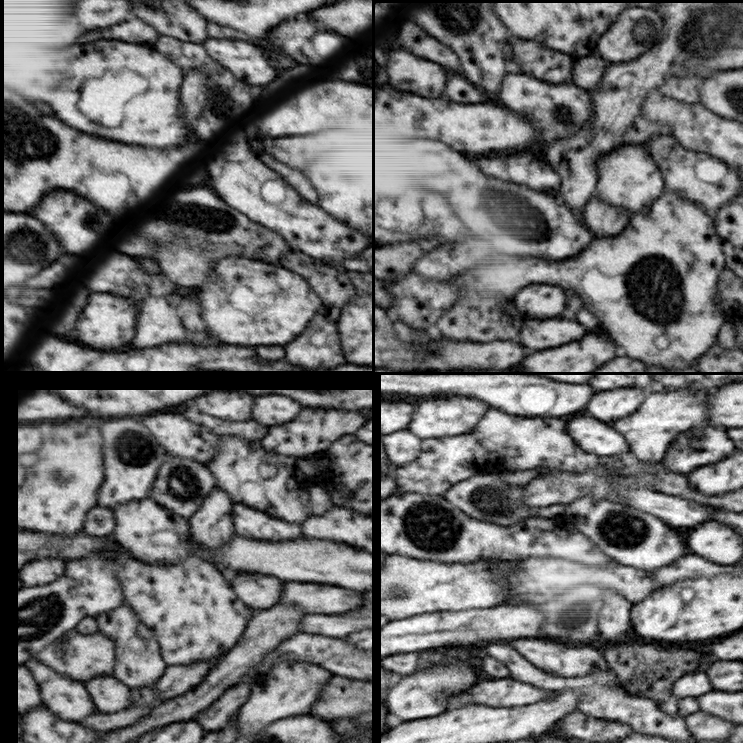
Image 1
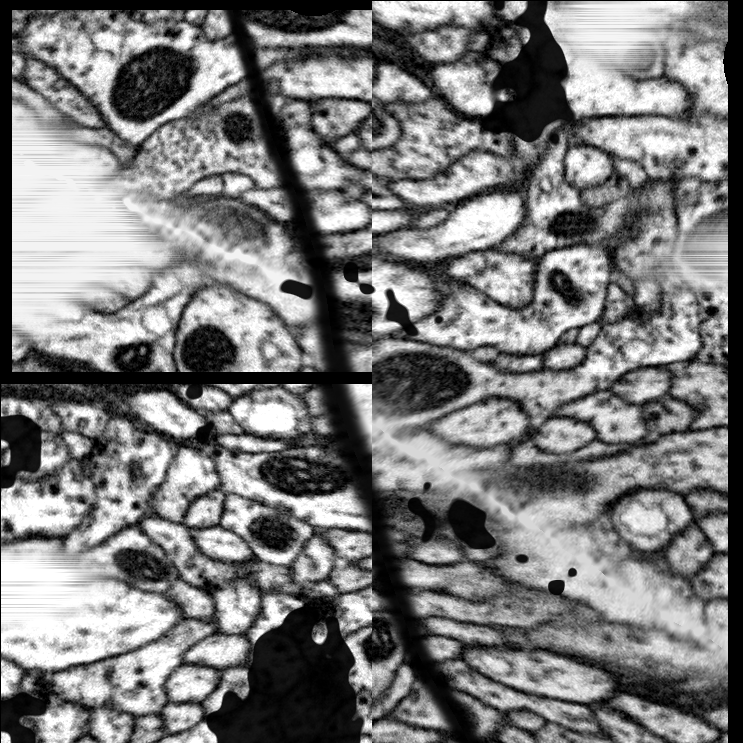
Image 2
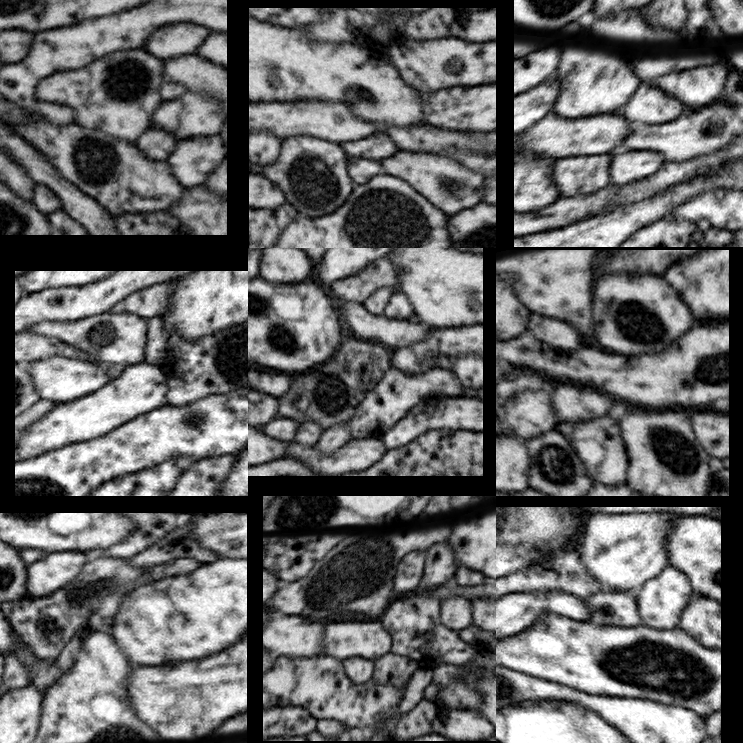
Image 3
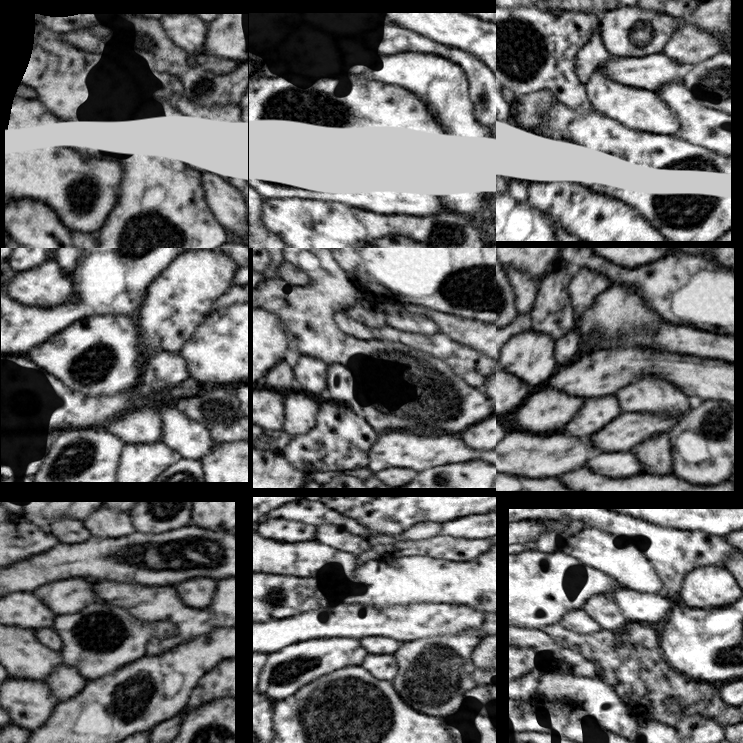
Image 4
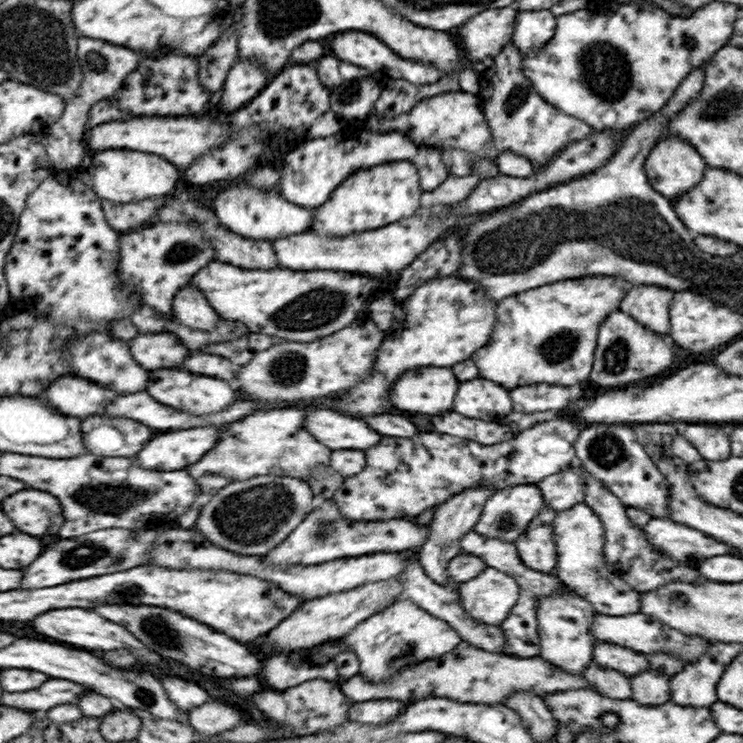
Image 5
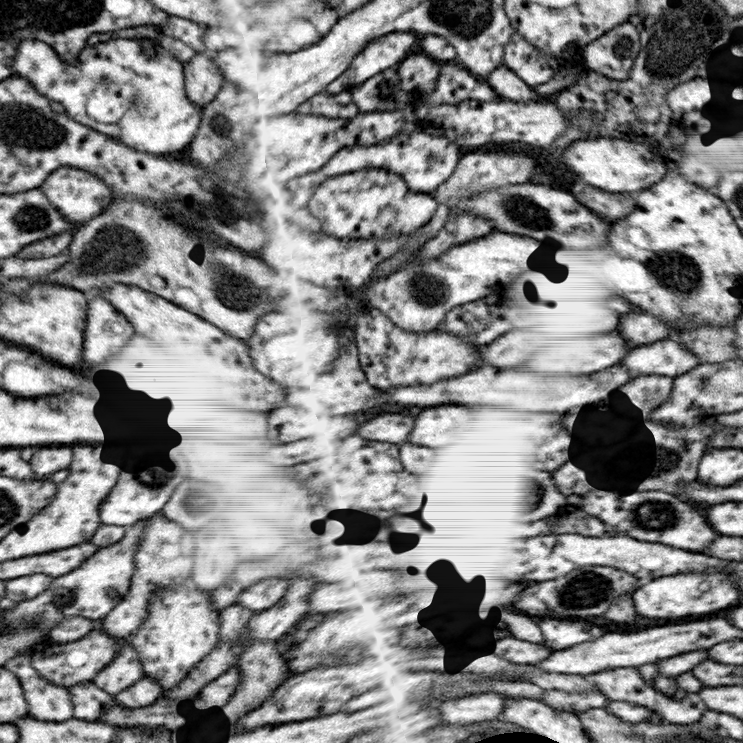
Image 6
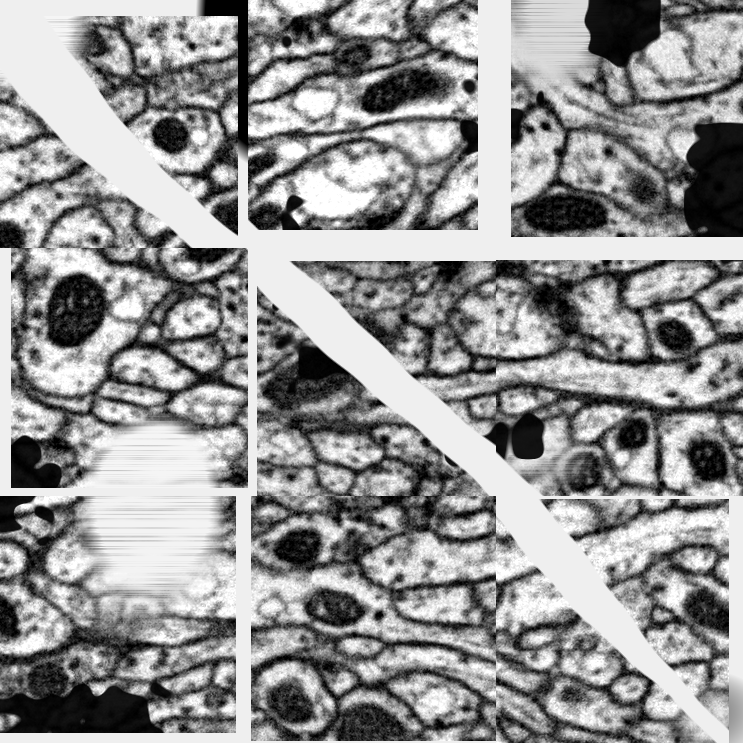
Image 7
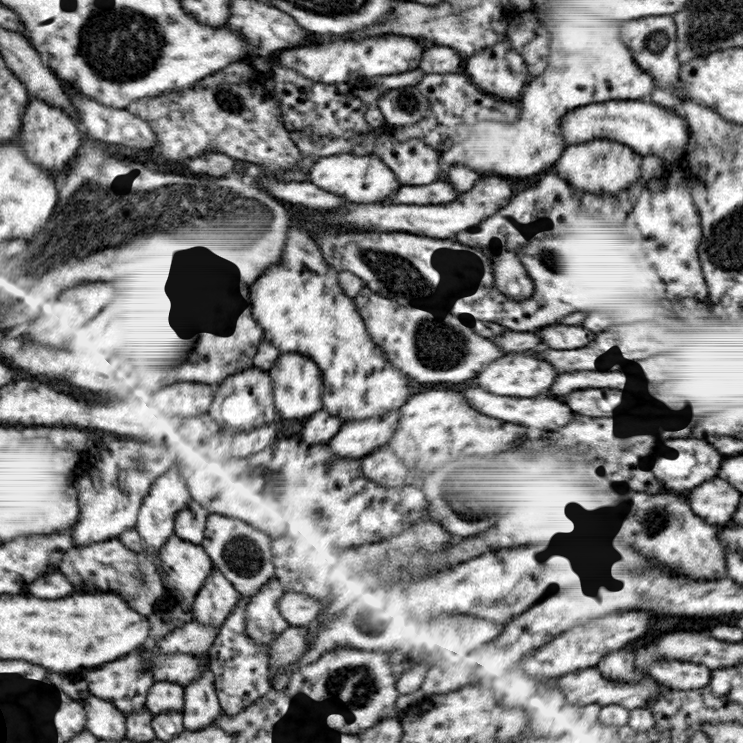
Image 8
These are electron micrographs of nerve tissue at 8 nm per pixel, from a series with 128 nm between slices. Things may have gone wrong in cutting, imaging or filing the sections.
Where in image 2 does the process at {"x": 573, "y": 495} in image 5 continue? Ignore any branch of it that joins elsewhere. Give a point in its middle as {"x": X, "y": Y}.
{"x": 206, "y": 513}

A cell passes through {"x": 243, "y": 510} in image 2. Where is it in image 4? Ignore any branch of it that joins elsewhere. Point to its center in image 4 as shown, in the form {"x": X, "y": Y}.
{"x": 282, "y": 530}

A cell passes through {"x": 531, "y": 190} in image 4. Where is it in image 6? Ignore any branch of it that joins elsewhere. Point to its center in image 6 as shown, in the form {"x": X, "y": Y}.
{"x": 613, "y": 164}

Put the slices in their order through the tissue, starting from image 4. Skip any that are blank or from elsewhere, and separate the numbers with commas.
4, 3, 7, 1, 6, 5, 8, 2

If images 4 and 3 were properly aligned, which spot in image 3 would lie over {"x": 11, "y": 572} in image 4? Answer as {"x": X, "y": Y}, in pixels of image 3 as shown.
{"x": 220, "y": 9}

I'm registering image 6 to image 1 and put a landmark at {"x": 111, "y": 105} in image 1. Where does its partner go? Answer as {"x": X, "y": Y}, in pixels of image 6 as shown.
{"x": 115, "y": 104}

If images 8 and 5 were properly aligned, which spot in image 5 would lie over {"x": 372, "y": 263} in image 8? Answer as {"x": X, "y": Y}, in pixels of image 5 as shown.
{"x": 350, "y": 297}

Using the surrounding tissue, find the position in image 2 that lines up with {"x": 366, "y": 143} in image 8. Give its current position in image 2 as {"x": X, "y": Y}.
{"x": 325, "y": 173}

